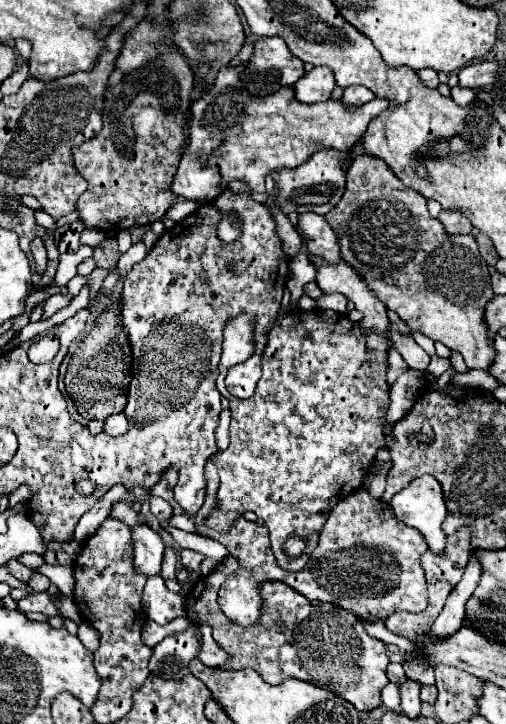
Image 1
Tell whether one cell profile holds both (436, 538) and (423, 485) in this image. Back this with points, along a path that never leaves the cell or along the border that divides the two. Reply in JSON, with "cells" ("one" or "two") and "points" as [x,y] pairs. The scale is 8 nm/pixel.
{"cells":"one","points":[[434,531]]}

